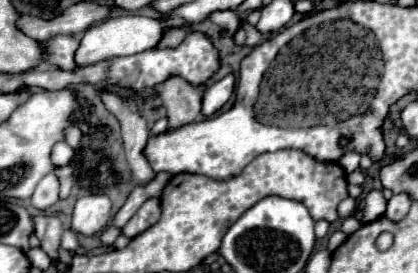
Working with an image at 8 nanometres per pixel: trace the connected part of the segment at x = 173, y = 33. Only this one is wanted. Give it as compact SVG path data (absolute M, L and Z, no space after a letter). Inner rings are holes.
M171 29L163 35L159 47L177 47L185 39L185 29Z

